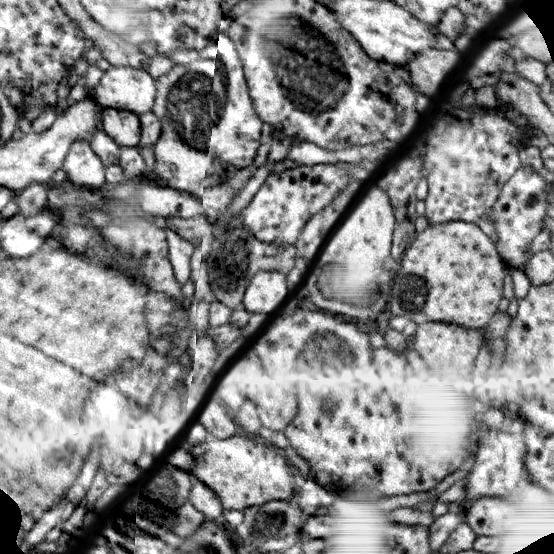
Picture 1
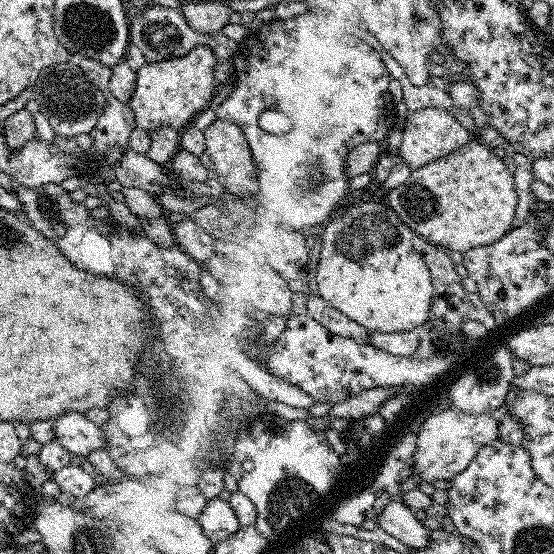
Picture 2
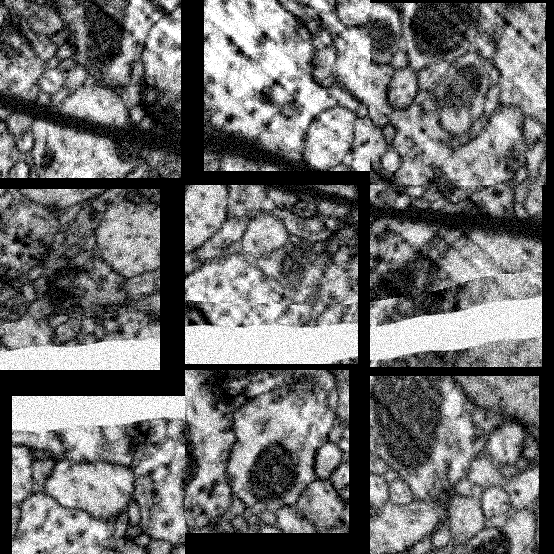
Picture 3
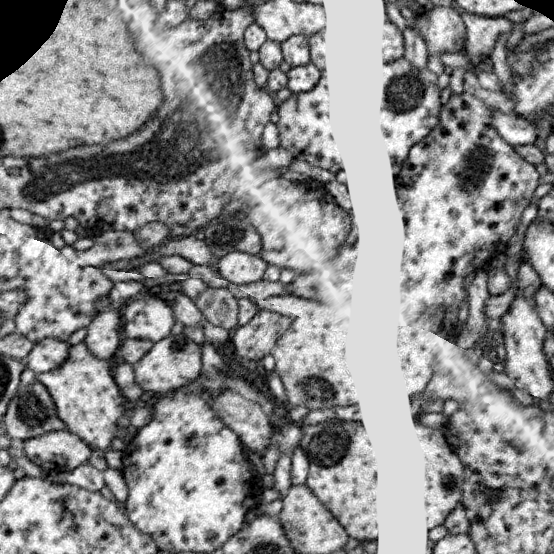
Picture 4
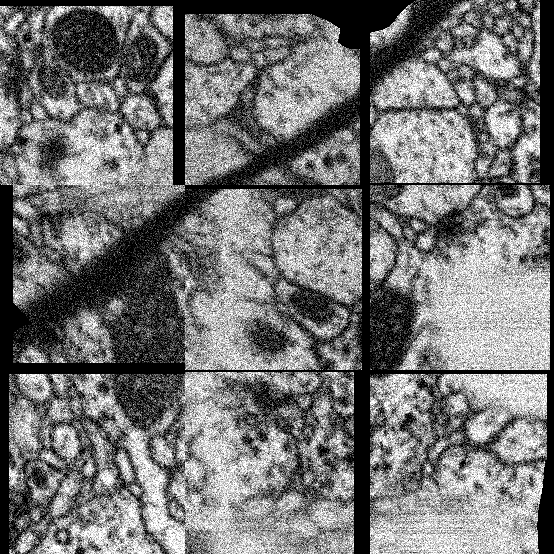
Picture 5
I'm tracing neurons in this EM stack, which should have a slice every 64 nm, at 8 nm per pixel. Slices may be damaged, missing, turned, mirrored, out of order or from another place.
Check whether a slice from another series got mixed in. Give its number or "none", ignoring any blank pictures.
none

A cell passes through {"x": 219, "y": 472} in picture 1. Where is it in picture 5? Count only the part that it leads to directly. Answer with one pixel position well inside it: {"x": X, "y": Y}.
{"x": 193, "y": 95}

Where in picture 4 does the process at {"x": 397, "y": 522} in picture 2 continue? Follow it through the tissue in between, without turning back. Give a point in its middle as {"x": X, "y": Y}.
{"x": 515, "y": 131}

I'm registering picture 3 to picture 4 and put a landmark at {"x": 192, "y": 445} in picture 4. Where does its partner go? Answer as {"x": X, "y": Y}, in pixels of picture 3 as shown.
{"x": 254, "y": 91}

